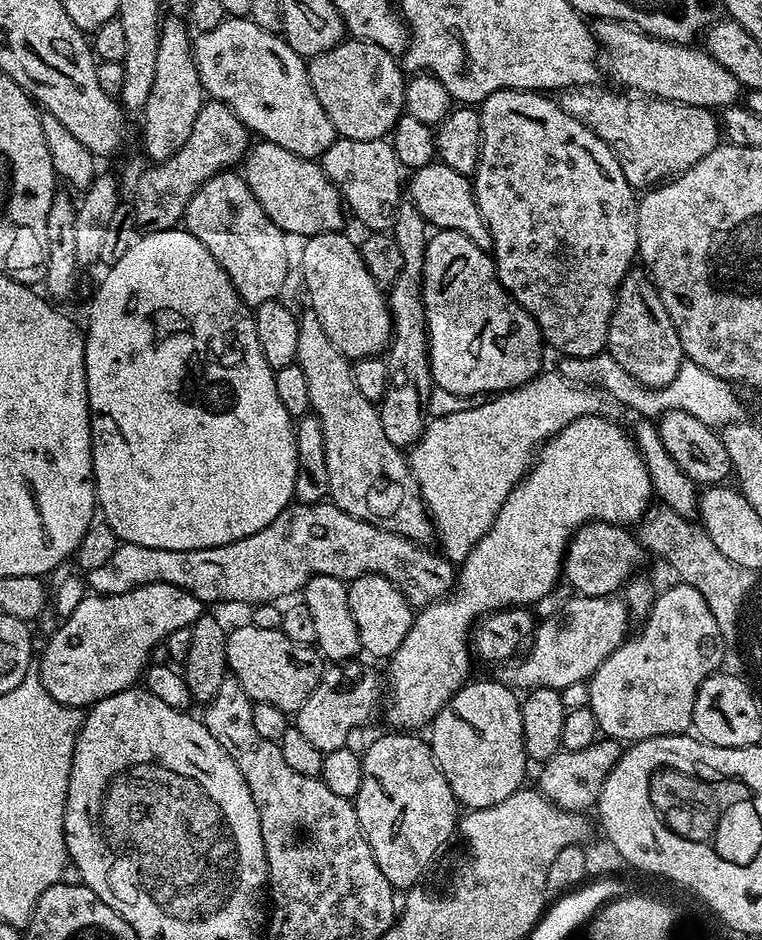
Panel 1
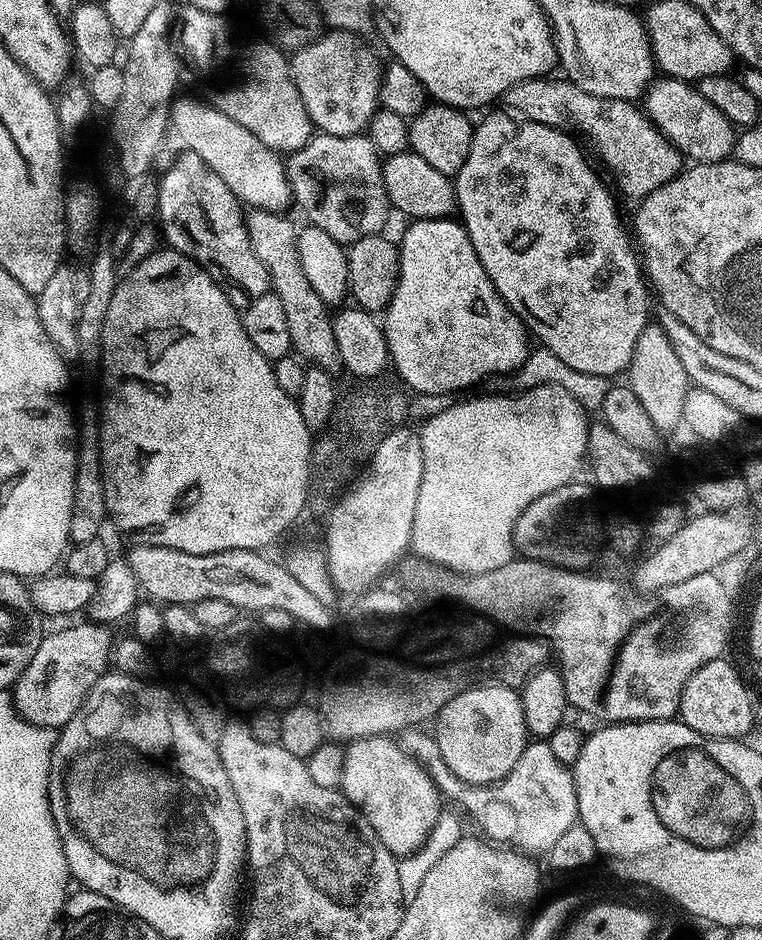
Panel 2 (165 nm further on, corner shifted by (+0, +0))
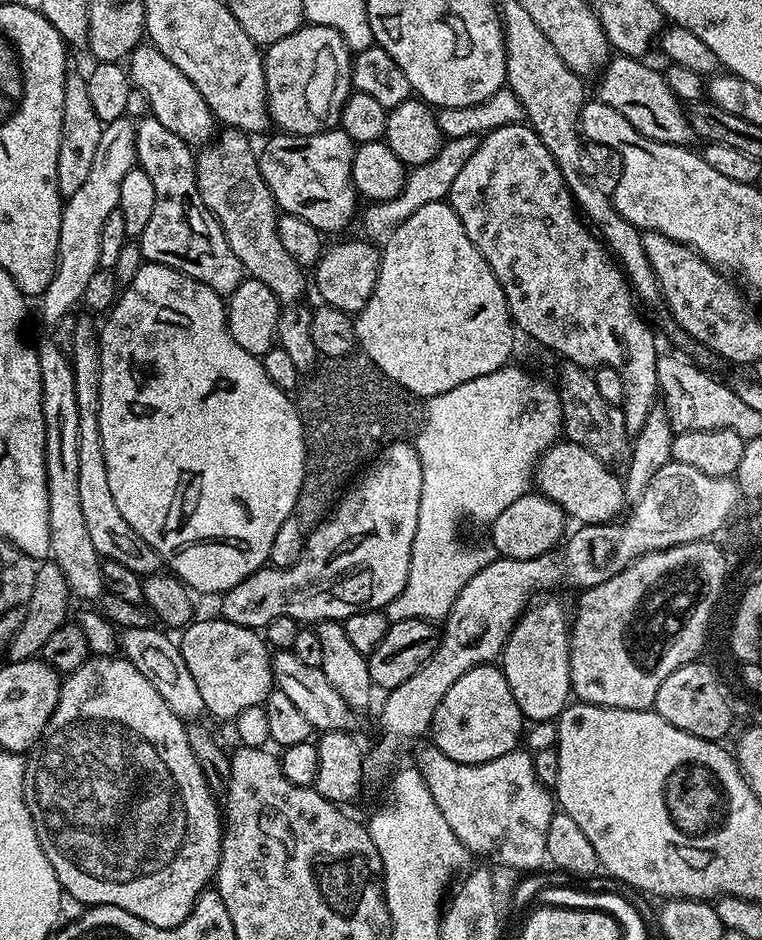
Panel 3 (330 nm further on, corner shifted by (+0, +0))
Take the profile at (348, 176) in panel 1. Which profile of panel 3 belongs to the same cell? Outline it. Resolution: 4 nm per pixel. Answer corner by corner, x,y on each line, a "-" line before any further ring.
339,130
309,136
276,134
264,149
259,149
258,163
262,178
276,200
277,209
281,213
289,212
298,218
306,218
310,226
322,234
329,234
338,231
358,212
358,193
352,181
355,153
352,139

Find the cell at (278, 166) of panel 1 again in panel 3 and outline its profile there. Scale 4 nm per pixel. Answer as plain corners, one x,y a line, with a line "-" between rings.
141,46
132,51
126,64
135,91
144,92
152,107
149,108
150,115
158,118
158,122
162,122
166,130
178,134
178,138
182,138
190,146
203,146
213,139
218,128
216,117
206,106
202,94
198,94
194,82
190,82
190,78
186,78
186,74
182,74
182,70
178,70
178,66
170,62
170,58
166,58
166,54
151,46

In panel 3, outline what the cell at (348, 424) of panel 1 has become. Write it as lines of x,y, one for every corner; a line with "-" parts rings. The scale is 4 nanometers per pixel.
221,127
214,139
195,153
196,181
202,194
202,202
214,214
230,242
230,250
242,262
245,273
251,279
262,282
274,290
281,305
303,301
304,272
302,267
282,246
278,238
278,209
270,186
260,173
257,153
247,135
236,128

